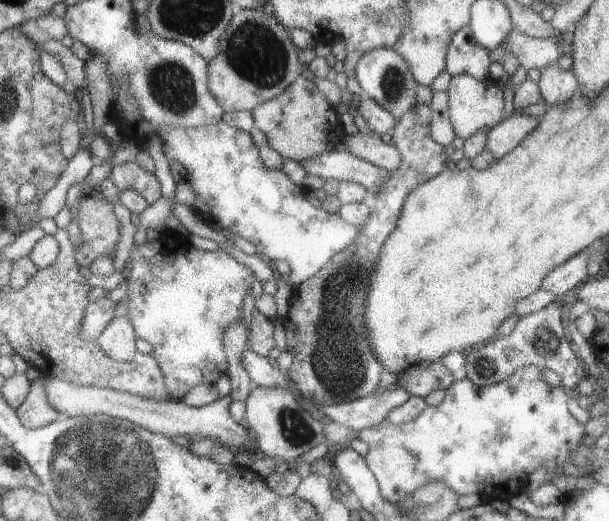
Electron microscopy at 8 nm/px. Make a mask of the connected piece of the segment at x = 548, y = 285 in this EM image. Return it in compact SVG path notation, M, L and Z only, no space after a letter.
M586 248L567 258L544 277L540 289L551 290L556 297L563 296L567 290L587 279L587 260L590 255L591 250Z

